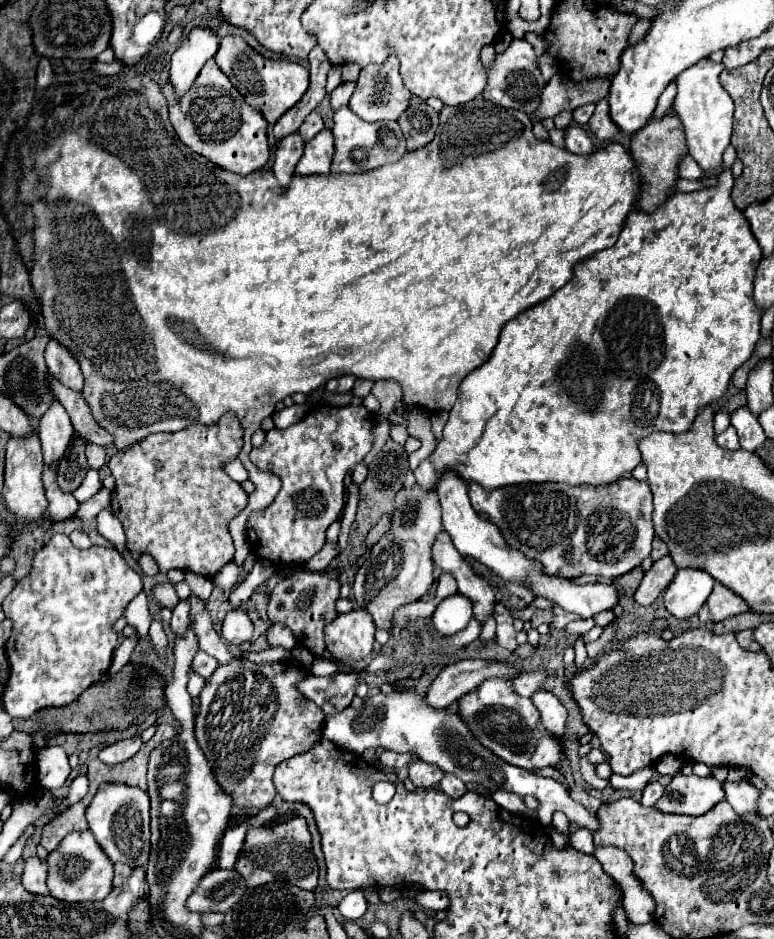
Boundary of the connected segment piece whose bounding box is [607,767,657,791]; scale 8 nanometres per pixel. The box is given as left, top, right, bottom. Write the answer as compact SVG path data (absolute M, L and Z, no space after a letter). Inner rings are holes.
M647 767L647 769L641 769L641 771L635 771L633 775L627 775L627 777L621 777L621 775L611 775L607 781L611 787L615 789L631 789L631 791L641 791L641 787L645 787L645 783L649 783L649 779L653 779L657 775L657 771L653 767Z

